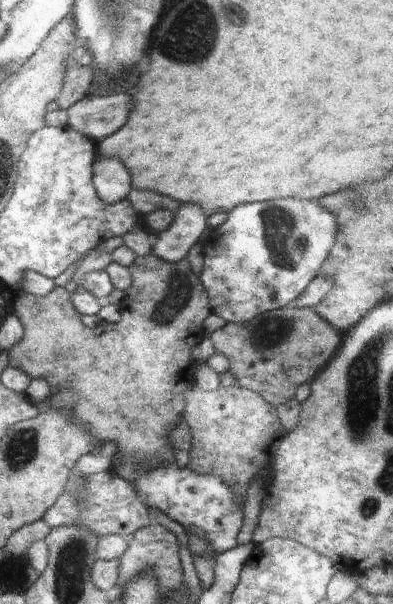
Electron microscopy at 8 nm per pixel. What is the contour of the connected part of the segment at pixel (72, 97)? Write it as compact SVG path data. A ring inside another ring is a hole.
M71 54L65 59L65 64L62 89L55 99L58 108L61 110L67 110L78 100L92 92L91 67L81 66Z

